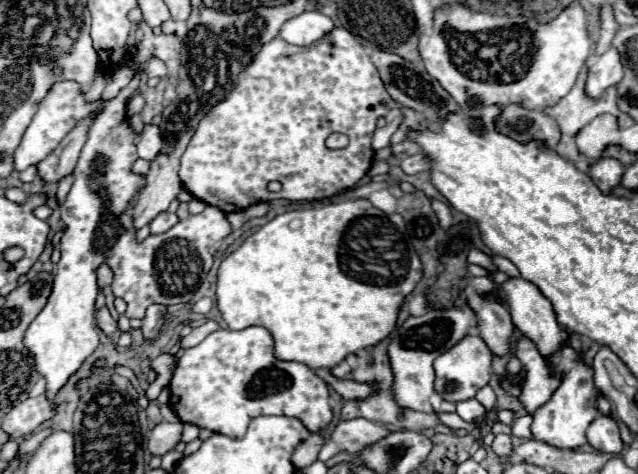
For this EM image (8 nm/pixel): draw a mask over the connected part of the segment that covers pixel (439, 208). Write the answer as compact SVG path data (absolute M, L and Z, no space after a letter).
M431 199L431 207L433 207L433 211L439 217L439 225L443 229L447 229L451 225L451 209L449 209L449 205L443 203L443 201L439 201L439 199Z

